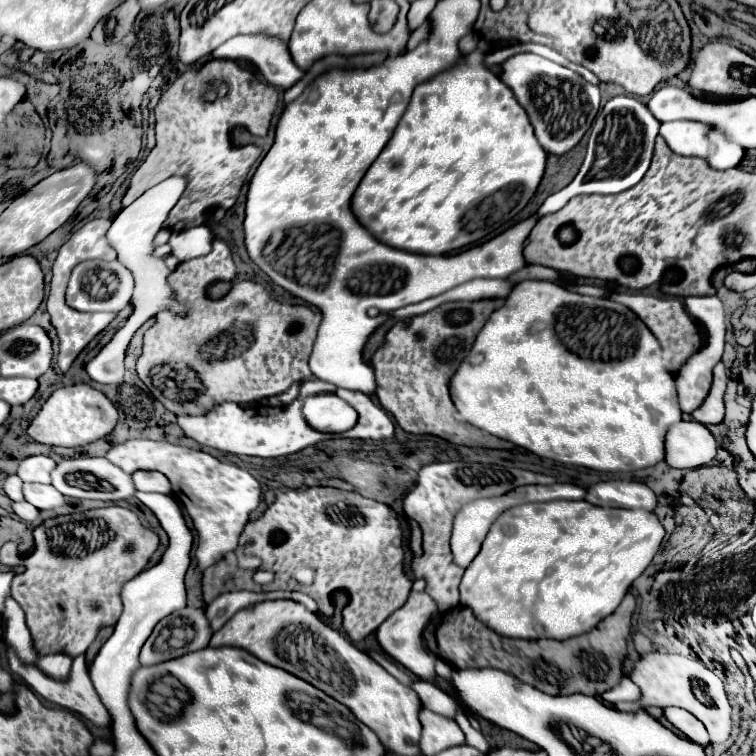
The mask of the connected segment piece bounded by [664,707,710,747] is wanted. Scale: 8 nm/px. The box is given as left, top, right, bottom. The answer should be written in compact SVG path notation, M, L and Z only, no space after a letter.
M664 707L664 717L690 741L706 747L710 743L708 733L704 729L704 725L688 711L678 709L678 707Z

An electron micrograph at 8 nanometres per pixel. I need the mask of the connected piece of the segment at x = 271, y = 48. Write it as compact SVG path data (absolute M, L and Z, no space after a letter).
M238 35L236 39L228 39L224 45L220 45L212 57L216 59L244 59L254 63L260 73L266 77L268 83L278 87L292 87L304 73L296 63L292 61L288 47L282 45L282 41L268 39L268 37L256 37L256 35Z

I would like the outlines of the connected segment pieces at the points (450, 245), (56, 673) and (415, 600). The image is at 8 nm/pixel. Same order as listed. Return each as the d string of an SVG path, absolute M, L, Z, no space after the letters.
M476 49L452 69L420 83L394 135L362 177L352 195L352 213L380 243L394 249L444 255L472 245L512 219L534 195L546 165L546 151L536 141L528 115L512 91L484 65L484 51Z
M62 653L40 657L36 663L36 667L40 667L44 673L52 673L52 677L56 677L56 679L66 679L70 665L72 665L72 657L62 655Z
M412 593L408 597L408 601L396 611L392 613L376 631L376 637L382 645L382 649L394 657L398 663L402 663L406 669L410 669L412 673L416 673L418 677L426 679L426 681L432 681L436 677L434 673L434 663L436 663L436 655L426 647L426 641L422 637L426 625L430 623L432 615L436 613L436 601L432 601L432 597L428 597L428 593Z

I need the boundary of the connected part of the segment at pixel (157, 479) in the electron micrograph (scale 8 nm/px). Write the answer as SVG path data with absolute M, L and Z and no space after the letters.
M136 471L132 475L132 481L138 491L152 491L152 493L170 495L170 481L158 471Z

